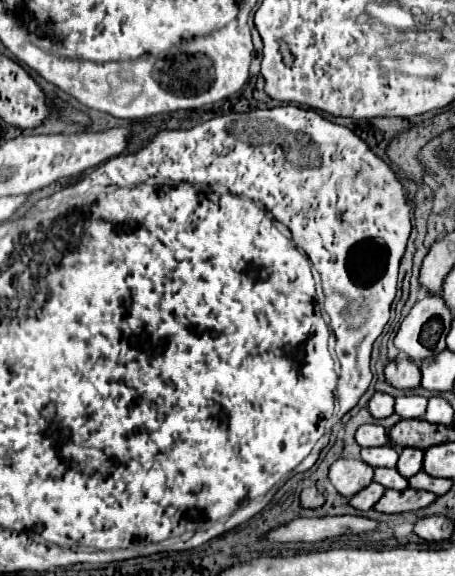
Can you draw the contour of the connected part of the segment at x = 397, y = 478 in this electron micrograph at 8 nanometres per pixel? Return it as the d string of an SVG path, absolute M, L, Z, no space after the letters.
M377 467L373 481L381 483L387 489L397 489L397 491L403 491L409 487L409 481L397 469L387 469L387 467Z

